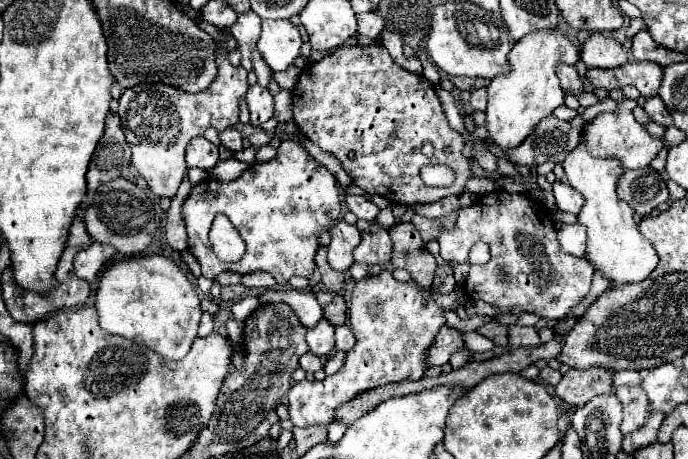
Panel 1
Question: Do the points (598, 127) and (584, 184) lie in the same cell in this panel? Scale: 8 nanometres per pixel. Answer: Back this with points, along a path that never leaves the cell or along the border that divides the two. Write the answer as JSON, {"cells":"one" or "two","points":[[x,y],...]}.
{"cells":"two","points":[[581,140],[585,141],[586,149],[589,151],[589,154],[592,154],[594,157],[600,159],[617,159],[621,163],[622,169],[624,170]]}

